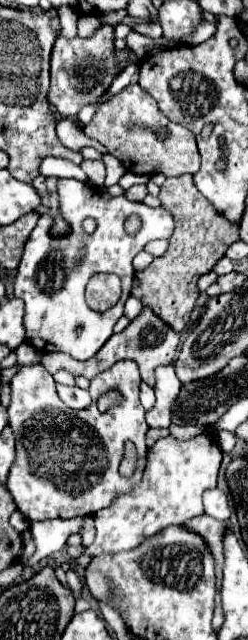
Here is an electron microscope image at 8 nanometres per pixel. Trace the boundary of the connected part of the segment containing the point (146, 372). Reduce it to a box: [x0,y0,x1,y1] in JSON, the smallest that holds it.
[42,307,180,387]

